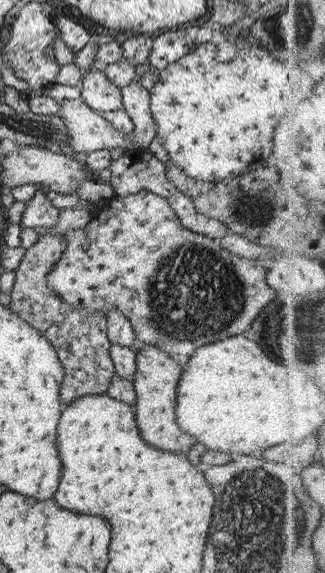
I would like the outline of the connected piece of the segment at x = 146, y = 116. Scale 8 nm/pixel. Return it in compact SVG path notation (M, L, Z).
M139 80L120 88L122 110L132 123L134 150L146 150L155 134L155 122L149 112L149 94Z

